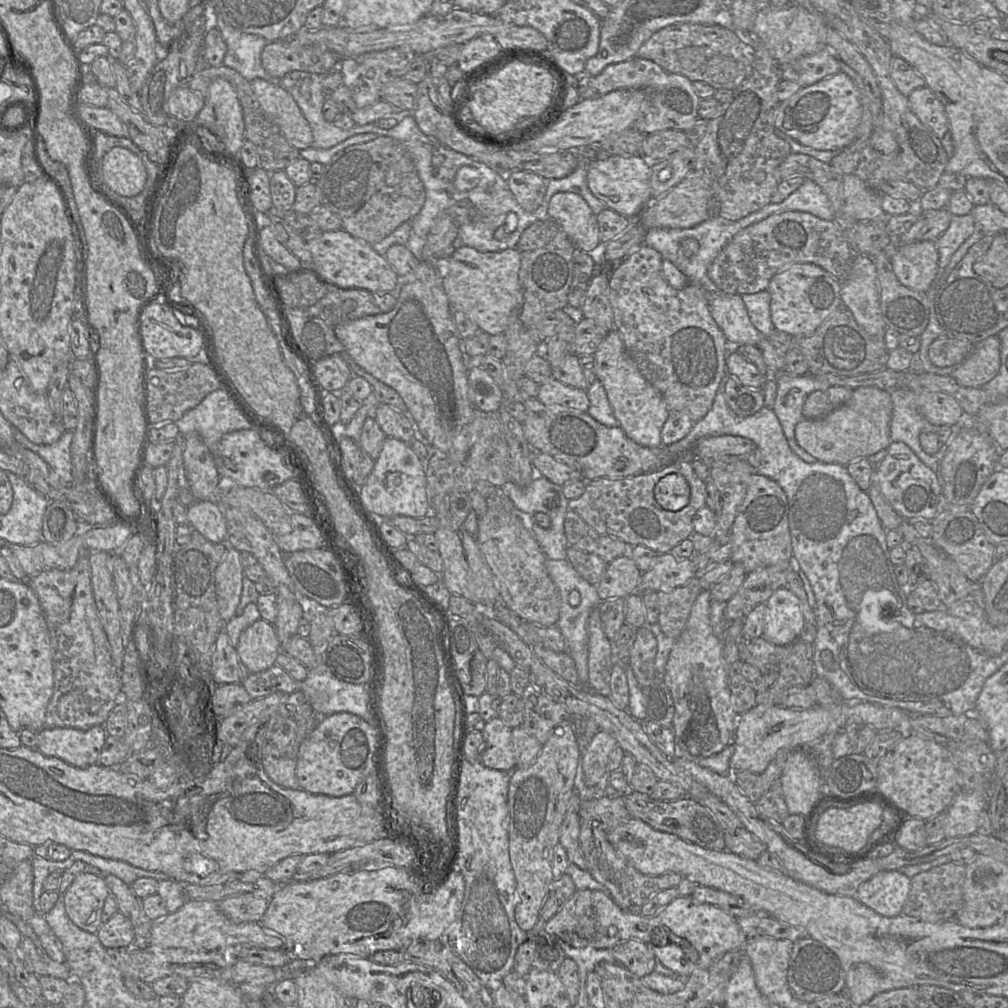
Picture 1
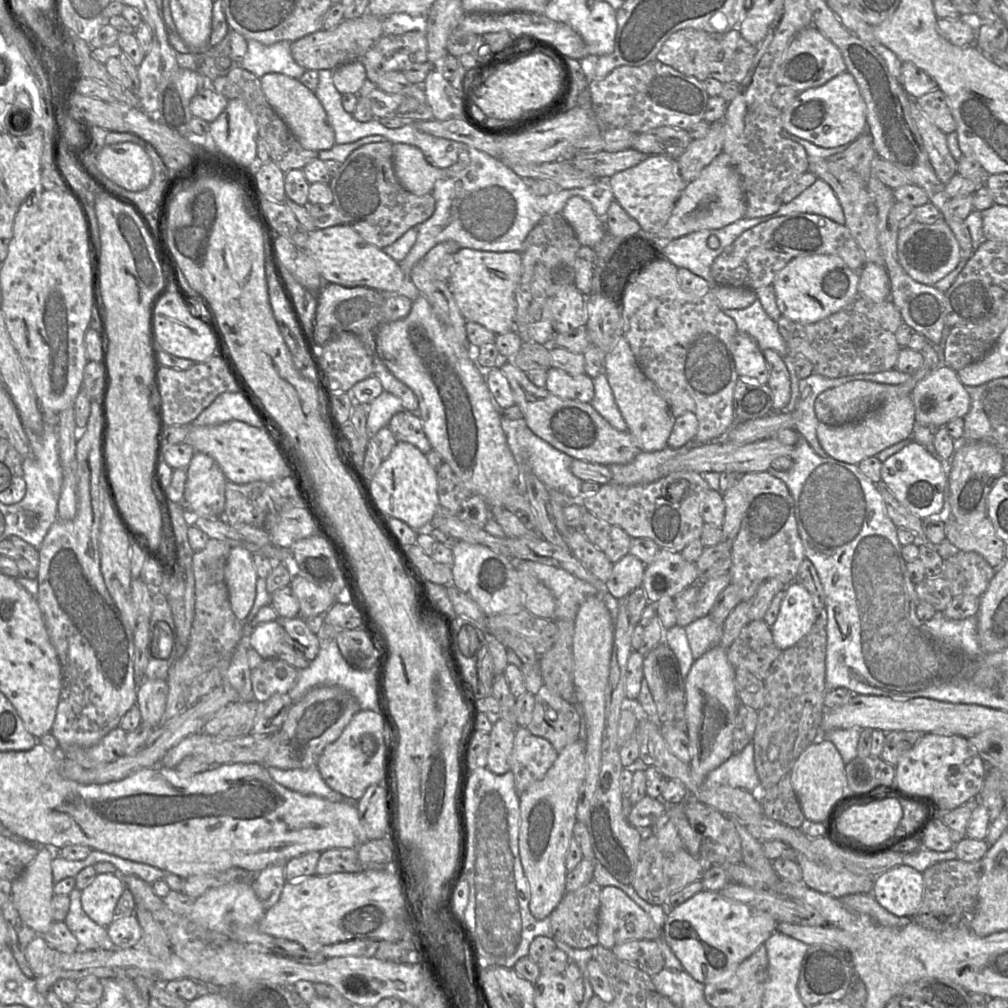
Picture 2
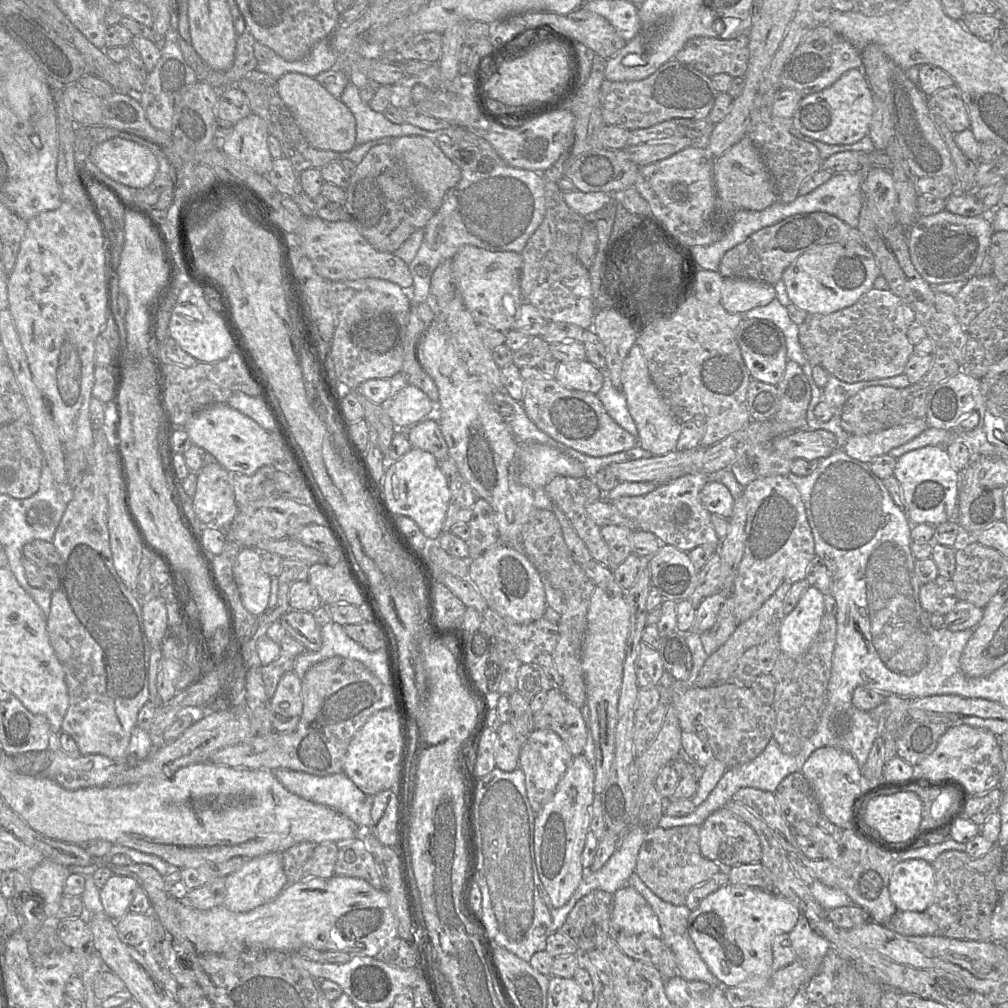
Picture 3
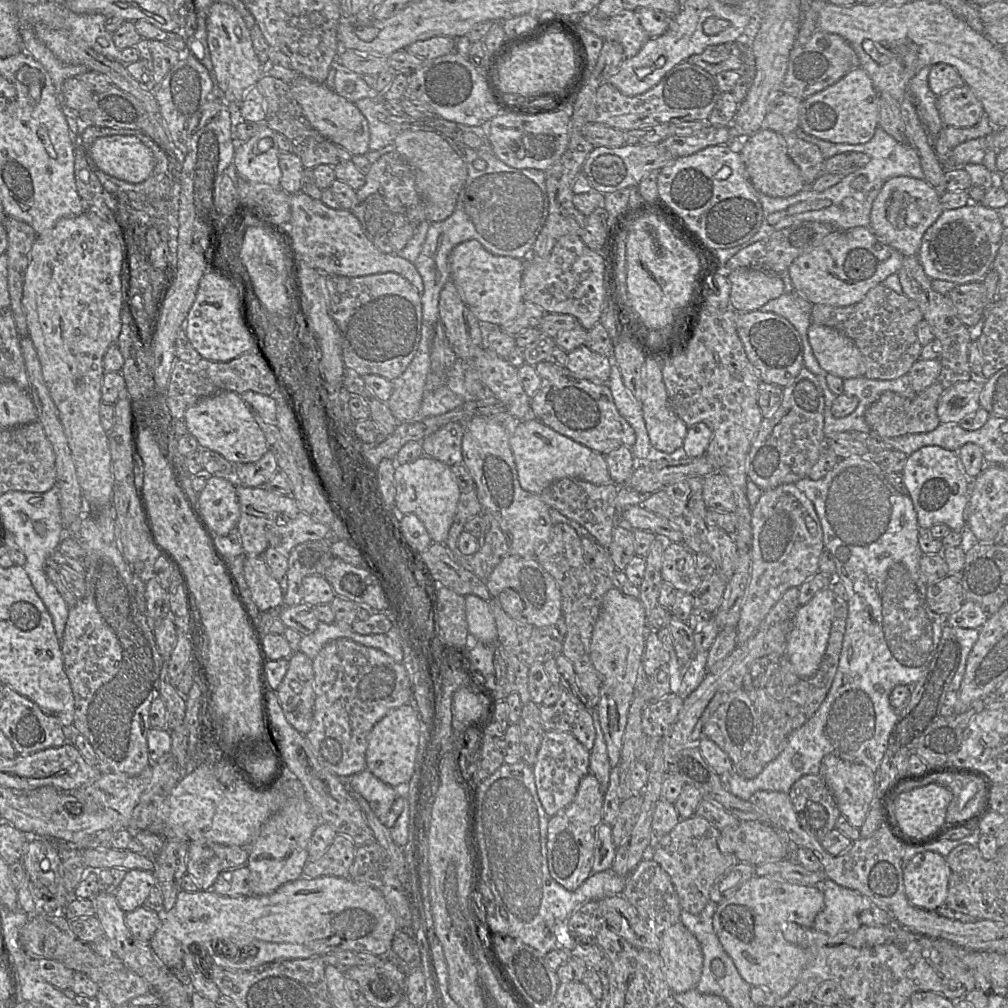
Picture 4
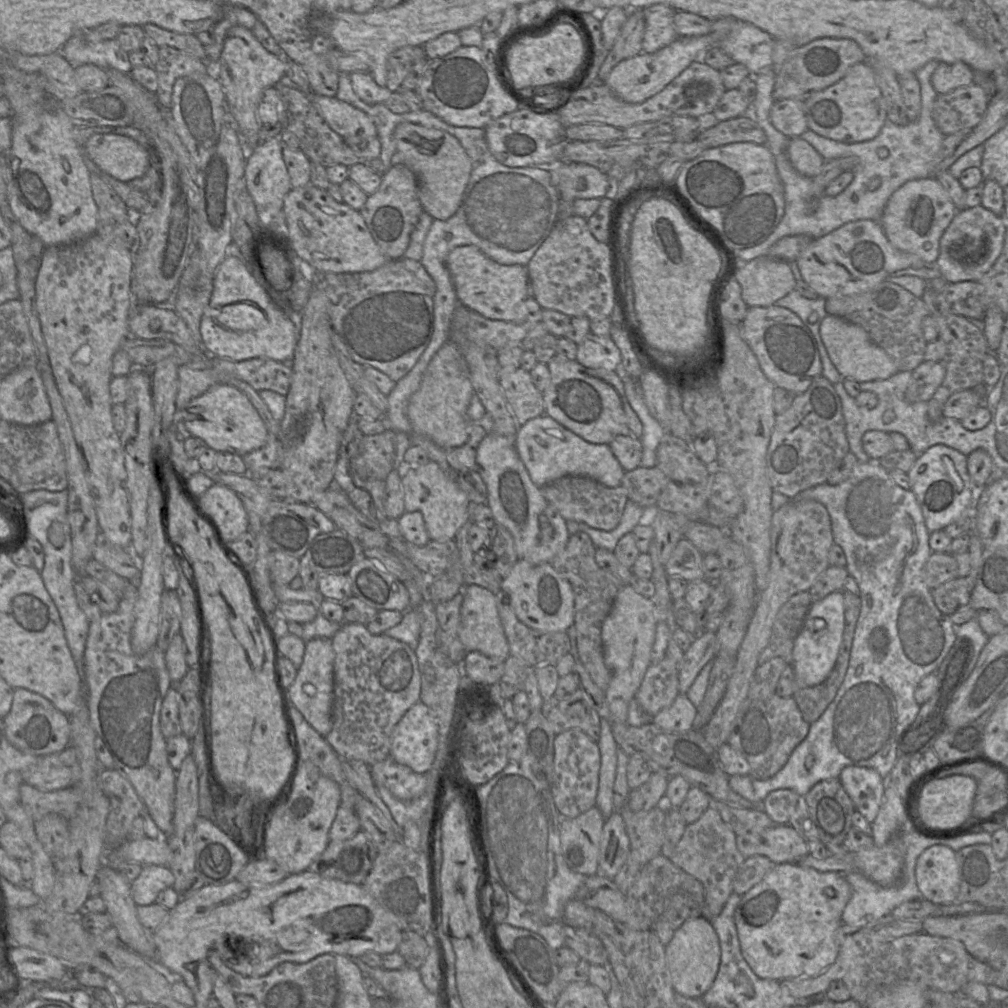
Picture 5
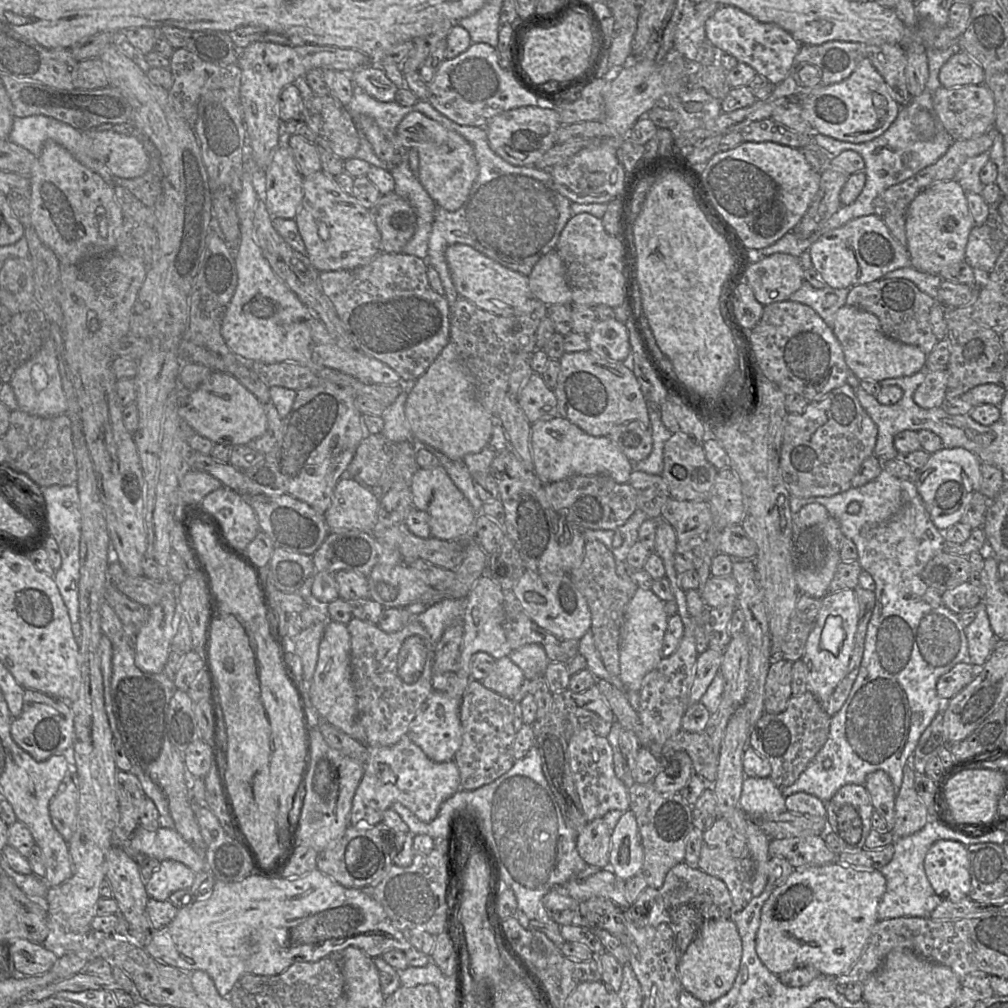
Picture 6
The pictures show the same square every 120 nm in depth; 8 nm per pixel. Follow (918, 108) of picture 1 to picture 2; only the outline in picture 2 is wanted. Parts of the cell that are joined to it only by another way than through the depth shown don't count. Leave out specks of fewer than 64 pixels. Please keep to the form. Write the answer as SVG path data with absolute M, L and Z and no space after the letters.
M940 89L932 90L915 99L922 112L945 134L954 132L957 128L945 94Z

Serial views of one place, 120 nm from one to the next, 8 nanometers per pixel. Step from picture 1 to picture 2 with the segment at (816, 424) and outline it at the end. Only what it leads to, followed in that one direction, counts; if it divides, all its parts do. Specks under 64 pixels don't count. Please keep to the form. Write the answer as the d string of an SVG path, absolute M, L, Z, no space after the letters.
M910 396L885 402L863 418L842 425L830 426L819 422L817 439L827 456L848 464L858 465L865 458L909 439L916 424L915 408Z

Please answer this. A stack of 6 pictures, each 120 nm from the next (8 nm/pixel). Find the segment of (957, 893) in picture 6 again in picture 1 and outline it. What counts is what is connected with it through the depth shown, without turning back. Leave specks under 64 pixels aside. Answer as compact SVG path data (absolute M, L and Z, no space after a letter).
M898 870L881 871L863 883L855 899L885 917L902 913L911 888L911 878Z

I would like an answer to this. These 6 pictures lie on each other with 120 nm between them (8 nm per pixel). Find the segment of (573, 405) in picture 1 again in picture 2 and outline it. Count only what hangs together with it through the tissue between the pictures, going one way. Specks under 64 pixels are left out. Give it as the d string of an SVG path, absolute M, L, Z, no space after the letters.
M553 367L548 371L545 389L559 398L582 403L591 403L594 397L593 379L587 374L571 376Z

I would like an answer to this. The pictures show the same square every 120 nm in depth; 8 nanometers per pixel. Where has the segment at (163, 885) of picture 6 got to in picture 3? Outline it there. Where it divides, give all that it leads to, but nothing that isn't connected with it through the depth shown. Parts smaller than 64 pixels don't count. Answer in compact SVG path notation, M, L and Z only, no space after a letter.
M111 876L100 891L103 912L117 921L128 913L133 892L139 887L136 879L127 876Z

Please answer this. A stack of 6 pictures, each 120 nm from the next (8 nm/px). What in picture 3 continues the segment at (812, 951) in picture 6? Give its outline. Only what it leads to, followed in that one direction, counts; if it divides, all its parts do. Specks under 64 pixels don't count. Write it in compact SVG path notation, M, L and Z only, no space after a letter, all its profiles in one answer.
M725 884L705 897L688 918L688 933L700 957L722 987L732 987L754 978L766 977L773 963L772 943L775 936L789 933L800 917L798 908L772 889Z

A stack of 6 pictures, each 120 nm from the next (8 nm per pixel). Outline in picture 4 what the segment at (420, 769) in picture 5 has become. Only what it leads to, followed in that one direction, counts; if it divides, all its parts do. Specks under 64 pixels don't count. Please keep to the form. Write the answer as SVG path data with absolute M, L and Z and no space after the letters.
M404 704L391 710L369 733L366 770L392 787L408 783L415 772L420 734L421 720L414 706Z

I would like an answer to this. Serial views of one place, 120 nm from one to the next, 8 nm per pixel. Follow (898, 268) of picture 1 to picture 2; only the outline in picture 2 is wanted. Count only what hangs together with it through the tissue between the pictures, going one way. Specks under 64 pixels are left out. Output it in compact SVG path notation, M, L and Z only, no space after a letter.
M939 220L933 224L913 221L899 232L897 259L903 270L914 281L934 285L958 266L961 260L961 248L945 220Z

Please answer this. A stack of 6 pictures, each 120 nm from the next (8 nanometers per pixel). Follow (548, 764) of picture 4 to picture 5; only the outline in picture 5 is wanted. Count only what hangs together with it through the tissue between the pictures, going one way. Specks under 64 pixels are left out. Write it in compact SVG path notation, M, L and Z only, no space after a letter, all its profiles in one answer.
M569 729L554 740L553 770L547 779L554 804L561 816L575 818L596 806L601 753L598 743L580 729Z

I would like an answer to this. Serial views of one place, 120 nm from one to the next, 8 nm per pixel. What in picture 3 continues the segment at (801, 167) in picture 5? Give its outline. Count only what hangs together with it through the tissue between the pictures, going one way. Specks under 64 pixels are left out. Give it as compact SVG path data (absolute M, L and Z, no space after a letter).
M747 136L715 158L713 176L717 197L726 209L759 211L778 201L771 174L759 150Z

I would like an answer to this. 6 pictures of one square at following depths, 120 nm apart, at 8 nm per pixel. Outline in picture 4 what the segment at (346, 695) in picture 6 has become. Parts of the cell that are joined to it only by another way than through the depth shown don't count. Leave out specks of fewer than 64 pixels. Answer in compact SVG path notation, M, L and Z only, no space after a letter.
M297 651L288 660L288 669L276 696L286 720L298 732L306 734L311 728L315 702L313 659Z

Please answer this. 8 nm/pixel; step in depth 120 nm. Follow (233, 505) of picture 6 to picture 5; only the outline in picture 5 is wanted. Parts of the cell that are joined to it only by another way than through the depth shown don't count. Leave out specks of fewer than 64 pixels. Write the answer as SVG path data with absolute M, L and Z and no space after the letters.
M215 482L200 497L202 509L216 522L223 539L232 542L249 529L244 505L230 488Z

